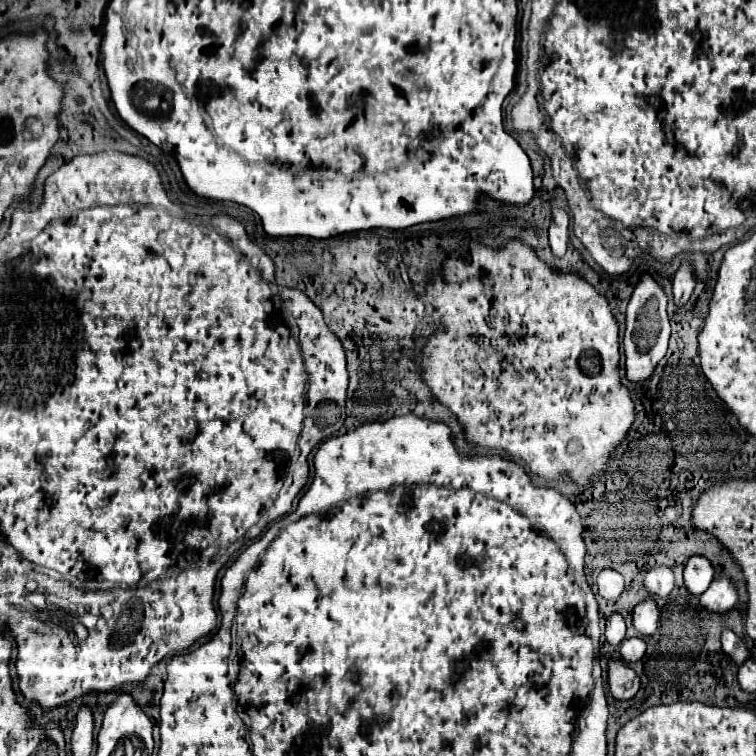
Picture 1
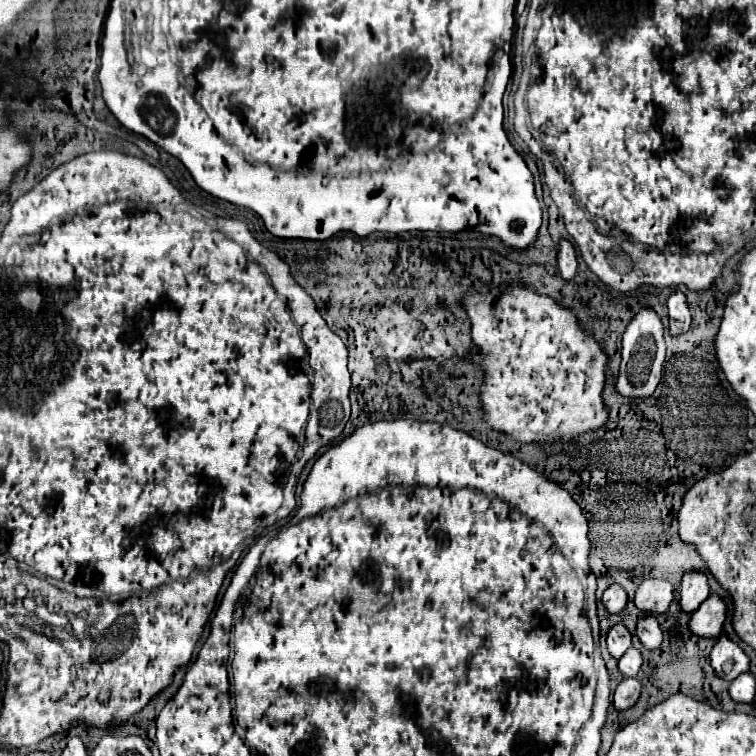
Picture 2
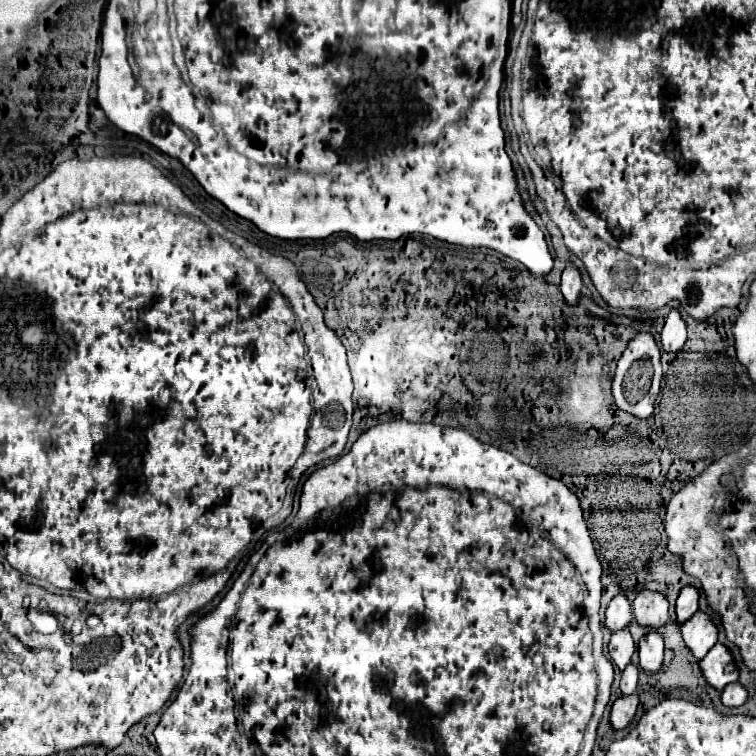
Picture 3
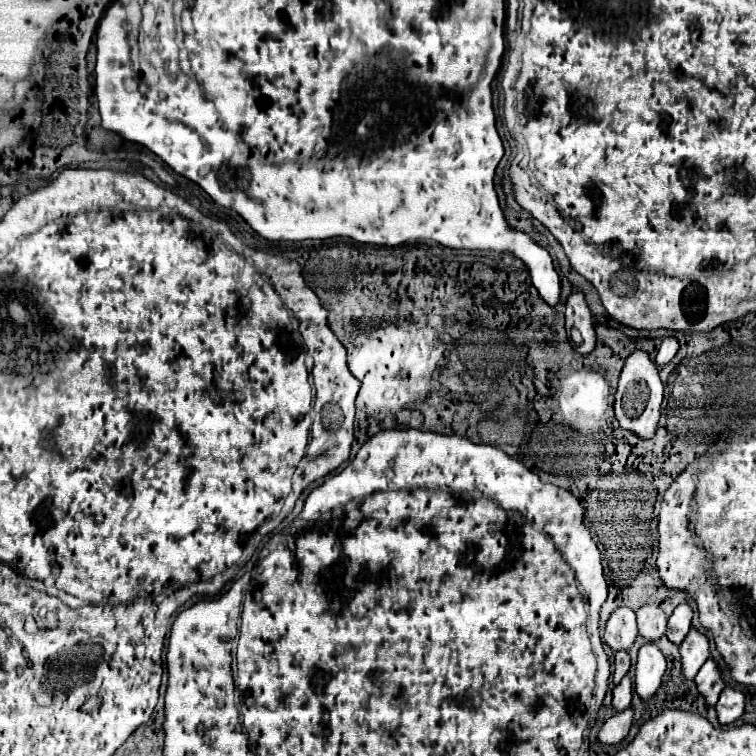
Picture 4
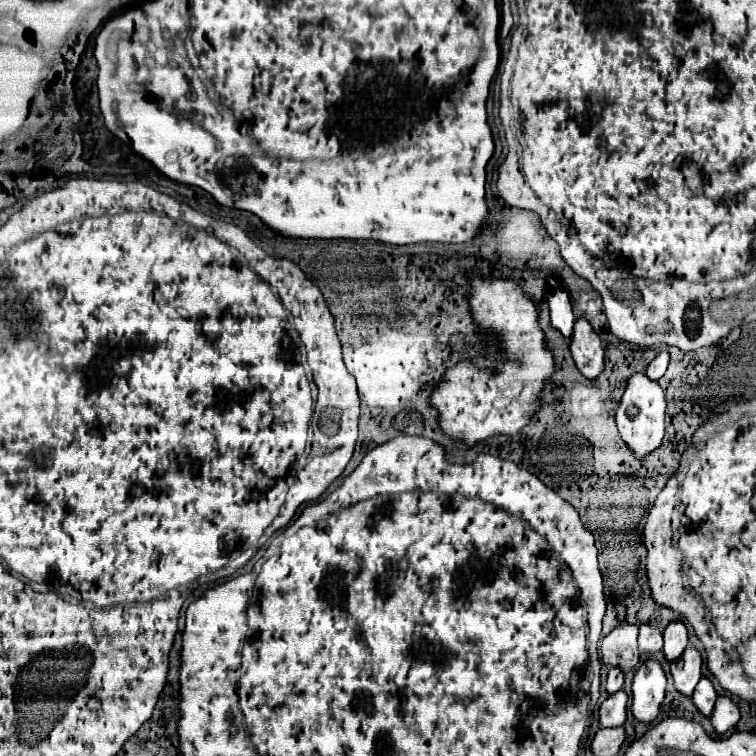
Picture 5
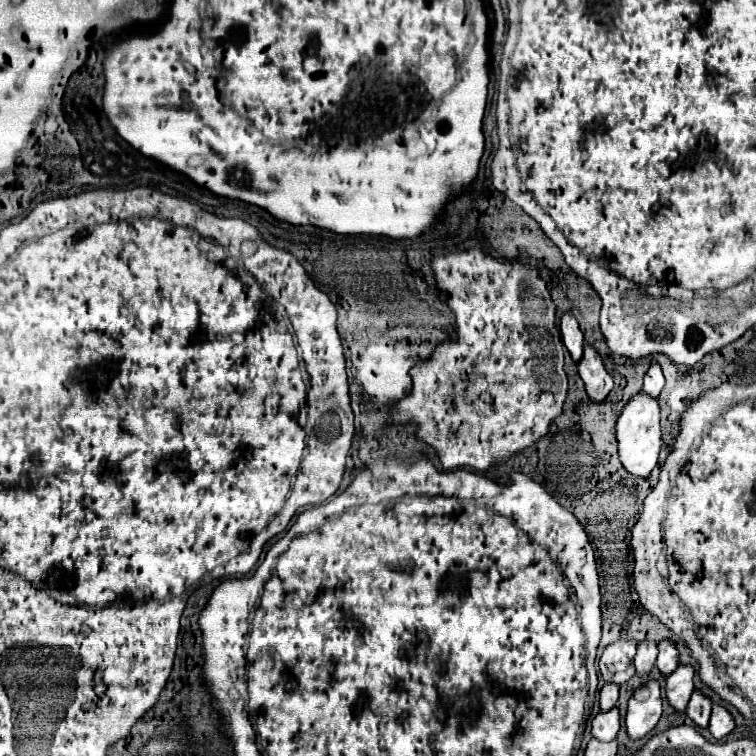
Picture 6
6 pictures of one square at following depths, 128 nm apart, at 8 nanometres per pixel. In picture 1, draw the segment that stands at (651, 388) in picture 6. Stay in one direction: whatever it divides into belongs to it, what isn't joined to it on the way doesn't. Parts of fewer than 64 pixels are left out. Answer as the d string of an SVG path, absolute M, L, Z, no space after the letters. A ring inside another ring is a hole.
M682 264L680 270L676 272L672 280L672 294L674 294L674 304L684 306L690 300L690 294L694 290L694 276L690 272L690 264Z

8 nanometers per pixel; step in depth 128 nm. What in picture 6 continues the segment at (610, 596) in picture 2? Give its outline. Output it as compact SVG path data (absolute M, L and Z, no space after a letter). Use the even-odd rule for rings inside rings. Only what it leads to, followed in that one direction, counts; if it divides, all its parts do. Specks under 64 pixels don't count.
M618 640L616 644L610 644L600 658L600 674L604 682L618 686L628 682L634 676L634 654L636 644L632 644L632 640Z

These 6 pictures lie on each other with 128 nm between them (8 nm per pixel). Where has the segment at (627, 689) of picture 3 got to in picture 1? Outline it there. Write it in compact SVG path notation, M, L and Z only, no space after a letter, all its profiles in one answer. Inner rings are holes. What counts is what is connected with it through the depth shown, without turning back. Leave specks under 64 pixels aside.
M626 638L620 646L620 656L624 662L638 662L646 652L646 642L642 638Z

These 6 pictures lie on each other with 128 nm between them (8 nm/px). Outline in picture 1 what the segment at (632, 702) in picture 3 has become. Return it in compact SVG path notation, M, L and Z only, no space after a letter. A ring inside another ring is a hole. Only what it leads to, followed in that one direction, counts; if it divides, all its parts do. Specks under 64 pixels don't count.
M622 660L608 662L608 684L616 700L632 700L640 690L640 678Z

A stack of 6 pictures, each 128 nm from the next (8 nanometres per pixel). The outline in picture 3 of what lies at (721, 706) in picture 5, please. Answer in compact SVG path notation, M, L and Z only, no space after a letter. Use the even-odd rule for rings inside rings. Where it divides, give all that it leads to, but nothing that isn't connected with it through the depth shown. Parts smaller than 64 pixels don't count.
M732 682L732 684L728 684L728 686L722 690L722 694L720 694L722 704L728 706L728 708L742 706L742 704L746 702L746 698L748 698L748 692L744 690L744 686L742 686L740 682Z

